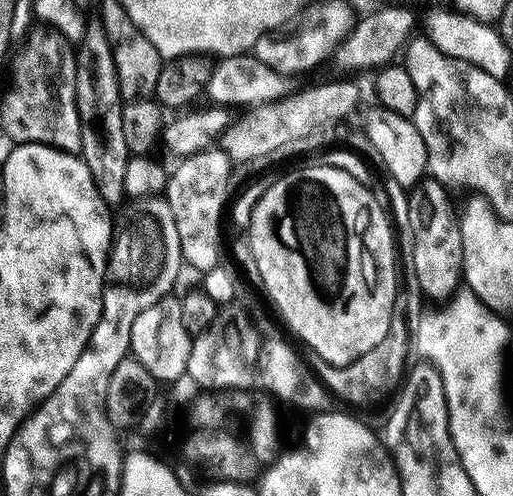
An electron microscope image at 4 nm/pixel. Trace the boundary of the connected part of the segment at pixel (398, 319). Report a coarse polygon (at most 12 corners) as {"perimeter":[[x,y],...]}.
{"perimeter":[[393,308],[377,348],[347,366],[309,365],[338,401],[363,406],[404,381],[407,310]]}

